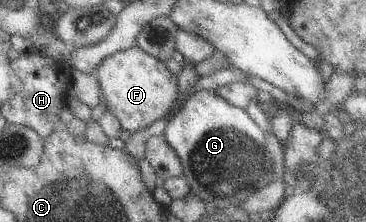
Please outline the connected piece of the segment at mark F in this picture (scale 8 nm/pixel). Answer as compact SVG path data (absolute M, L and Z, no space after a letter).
M137 44L107 56L96 69L102 101L120 121L125 135L141 131L167 116L178 101L178 77L162 61L145 53Z

